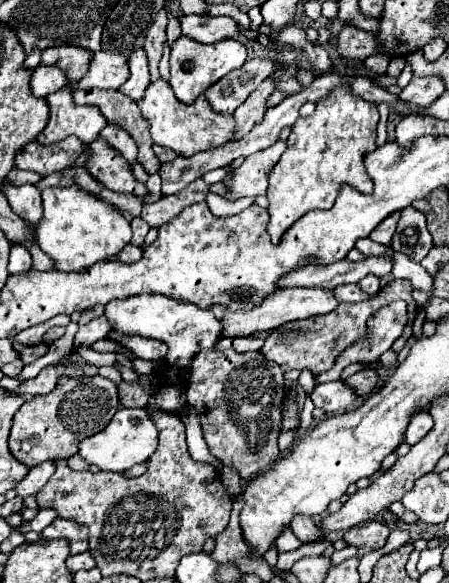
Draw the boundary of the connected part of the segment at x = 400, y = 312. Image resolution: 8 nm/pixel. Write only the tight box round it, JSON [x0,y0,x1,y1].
[316,301,408,383]

